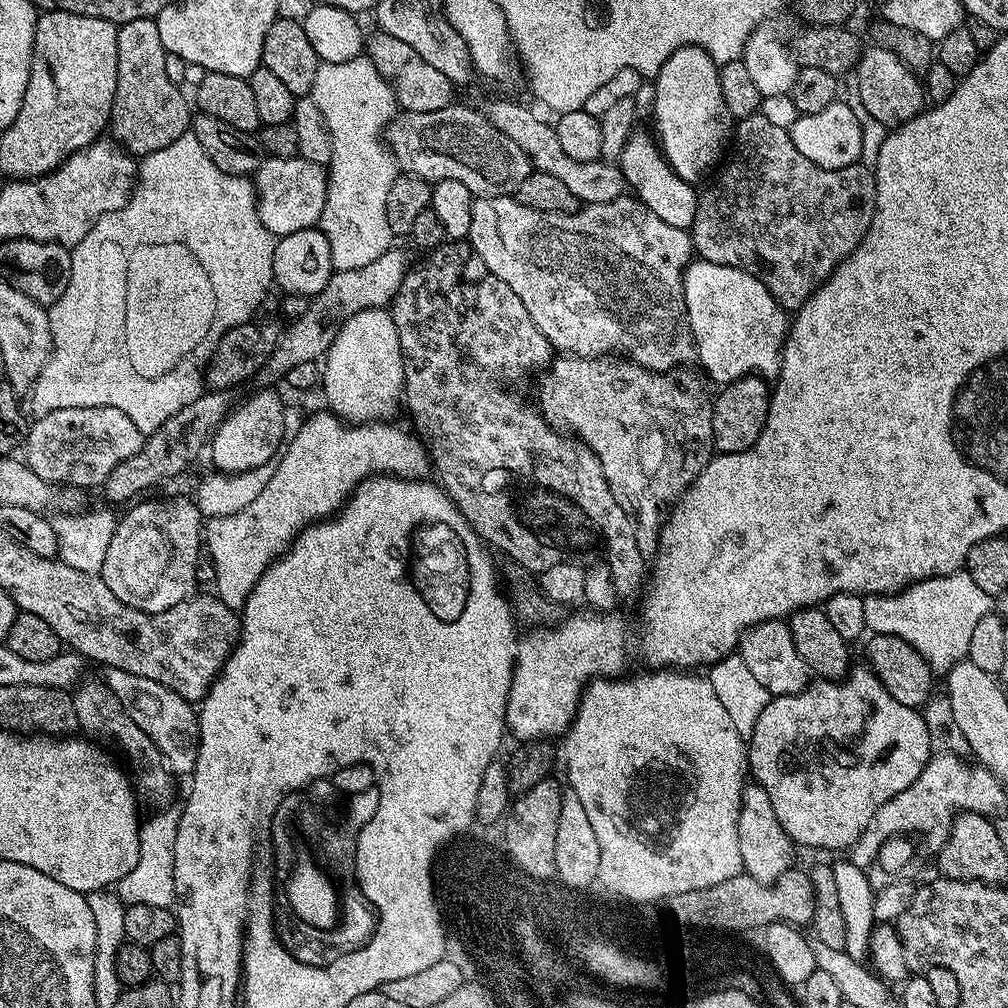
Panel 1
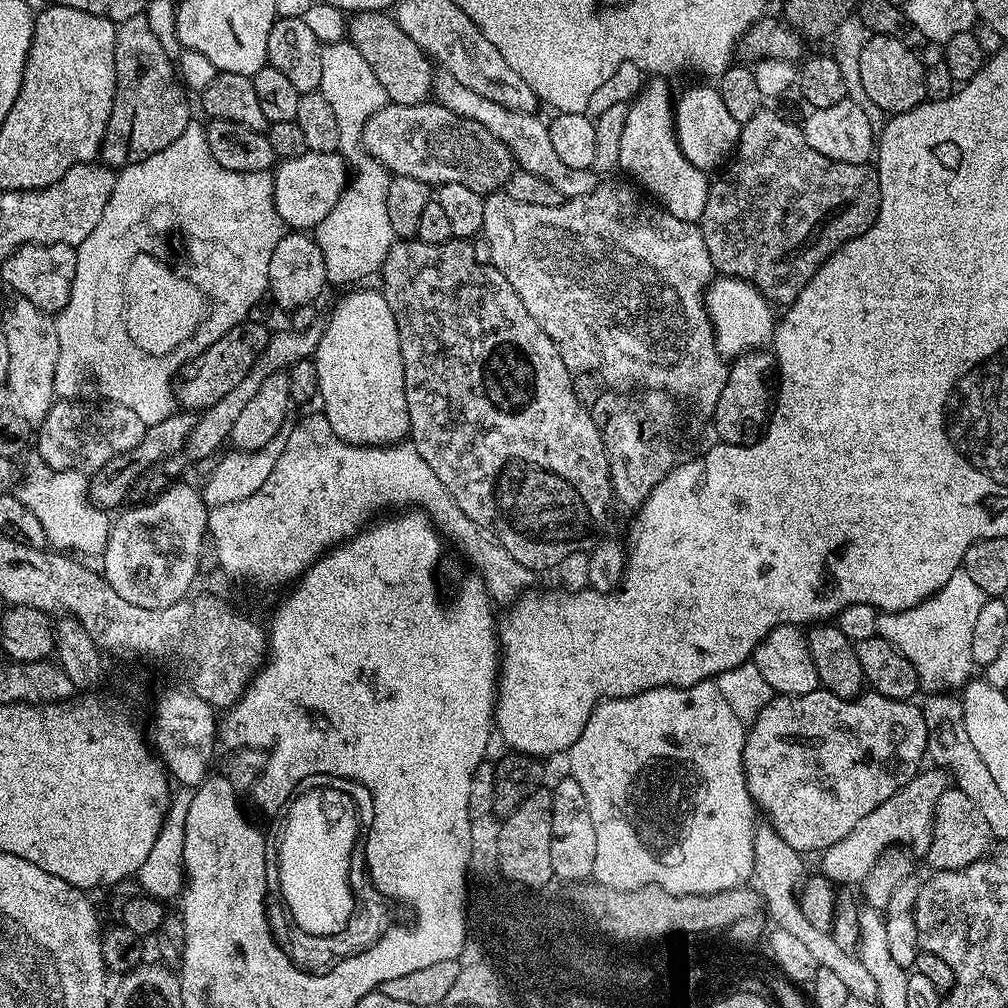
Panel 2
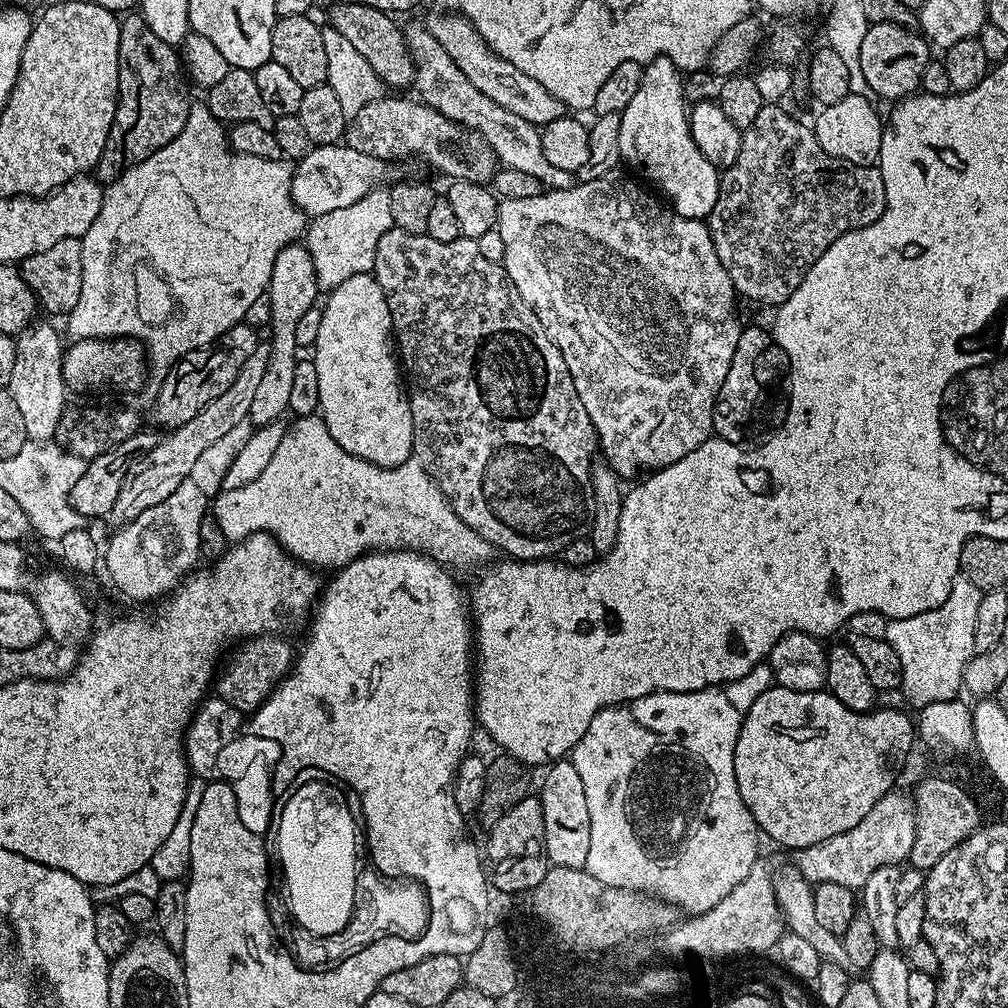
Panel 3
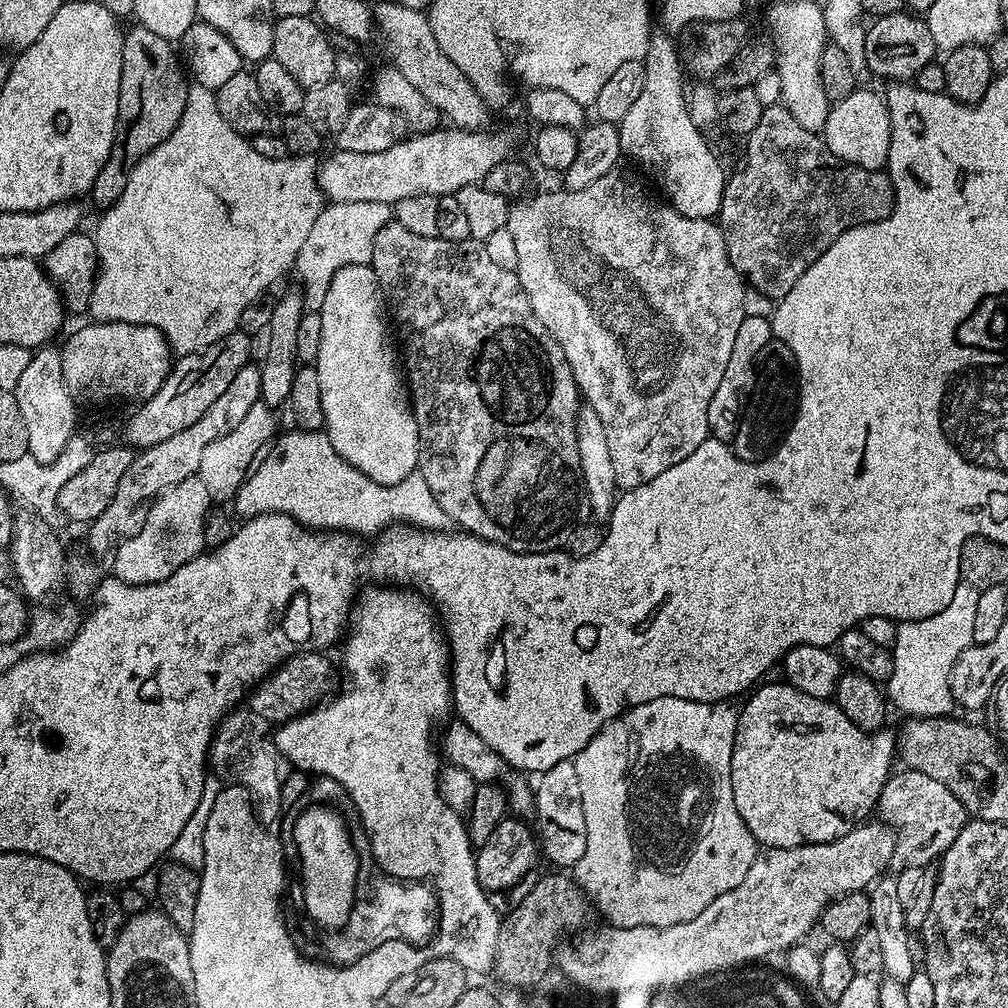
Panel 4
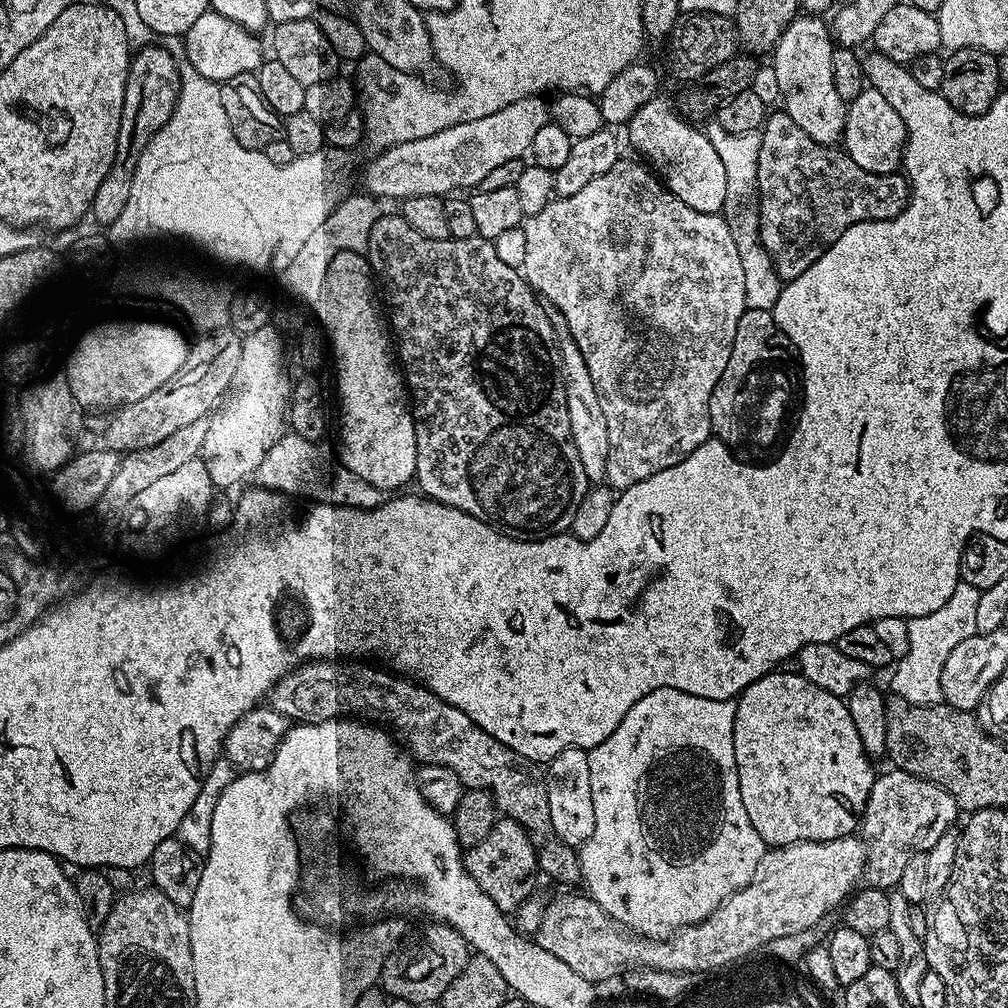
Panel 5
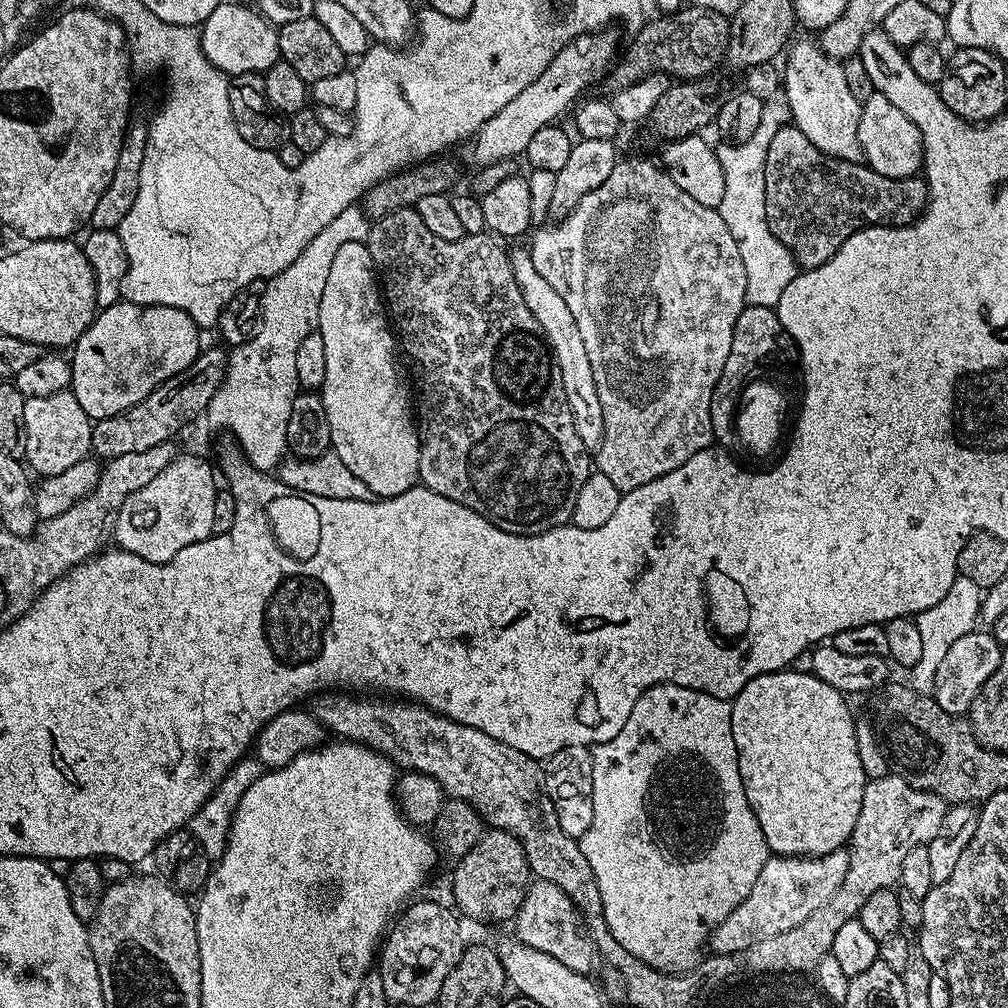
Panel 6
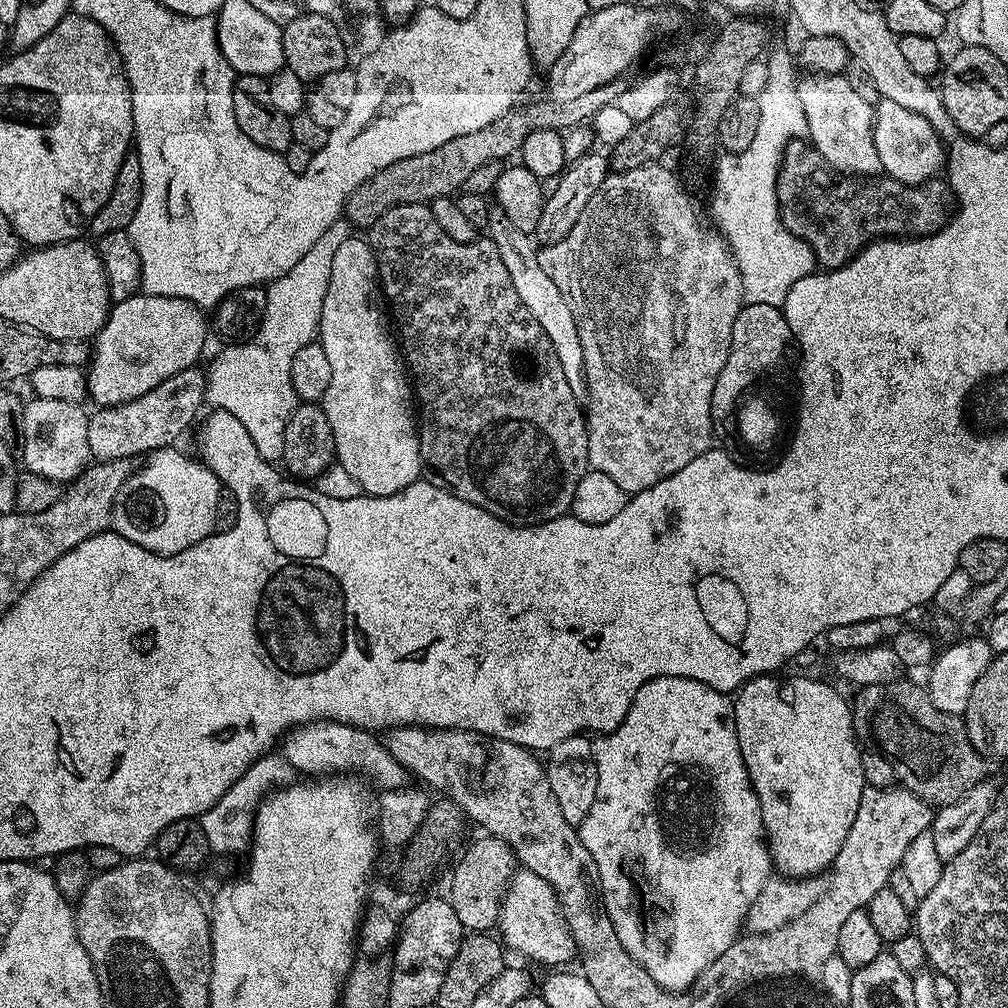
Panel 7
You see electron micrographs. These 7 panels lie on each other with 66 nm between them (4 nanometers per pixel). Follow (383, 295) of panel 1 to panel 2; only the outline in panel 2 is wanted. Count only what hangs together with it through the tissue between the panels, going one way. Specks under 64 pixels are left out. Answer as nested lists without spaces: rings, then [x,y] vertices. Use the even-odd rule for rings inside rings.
[[[319,327],[304,328],[301,332],[273,331],[269,335],[266,350],[262,350],[262,354],[258,354],[258,362],[254,362],[254,366],[250,366],[250,374],[246,374],[246,378],[242,378],[242,382],[238,382],[238,386],[234,386],[234,390],[230,390],[230,394],[226,394],[226,398],[218,398],[218,402],[203,409],[203,412],[197,417],[196,429],[190,434],[186,445],[186,456],[192,460],[204,460],[207,456],[214,455],[224,442],[226,444],[231,431],[234,430],[235,422],[241,417],[241,411],[249,405],[250,398],[254,397],[258,391],[258,386],[261,386],[270,374],[283,372],[300,360],[315,357],[320,334]]]

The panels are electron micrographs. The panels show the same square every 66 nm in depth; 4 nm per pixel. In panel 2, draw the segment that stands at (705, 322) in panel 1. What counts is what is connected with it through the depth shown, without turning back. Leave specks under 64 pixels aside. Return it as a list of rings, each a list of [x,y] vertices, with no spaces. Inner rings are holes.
[[[720,276],[713,279],[706,289],[706,307],[708,316],[712,320],[712,333],[716,336],[716,349],[725,358],[743,356],[746,352],[760,350],[763,344],[767,345],[774,330],[773,305],[756,289],[745,280],[736,280],[732,276]]]

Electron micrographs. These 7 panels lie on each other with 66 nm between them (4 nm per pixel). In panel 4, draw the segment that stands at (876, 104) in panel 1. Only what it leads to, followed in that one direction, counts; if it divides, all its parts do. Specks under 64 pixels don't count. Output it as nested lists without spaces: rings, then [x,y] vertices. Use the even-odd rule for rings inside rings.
[[[903,10],[875,17],[871,23],[865,34],[865,62],[867,71],[881,76],[884,82],[911,81],[924,66],[937,59],[938,49],[934,38],[930,38],[927,19]]]

